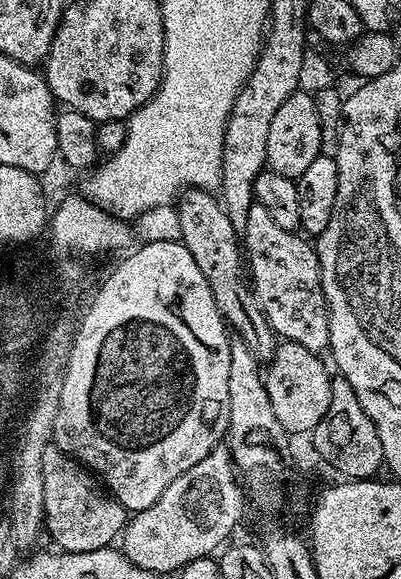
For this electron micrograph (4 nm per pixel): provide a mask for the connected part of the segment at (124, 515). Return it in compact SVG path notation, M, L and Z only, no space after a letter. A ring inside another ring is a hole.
M57 447L41 454L41 478L45 478L45 532L64 552L88 552L110 548L120 539L129 521L129 513L106 487L78 460L66 456Z

